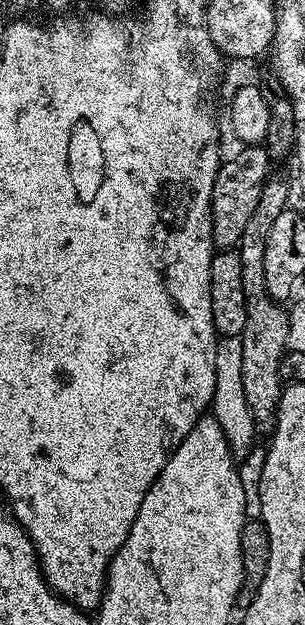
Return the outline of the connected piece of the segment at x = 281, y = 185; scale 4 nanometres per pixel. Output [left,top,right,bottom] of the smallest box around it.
[239,174,289,430]

